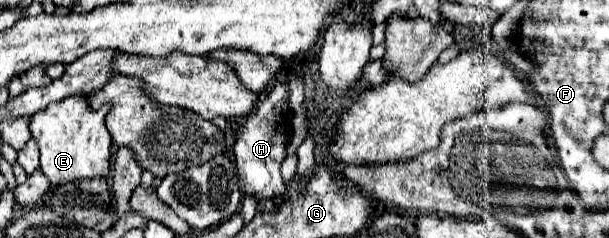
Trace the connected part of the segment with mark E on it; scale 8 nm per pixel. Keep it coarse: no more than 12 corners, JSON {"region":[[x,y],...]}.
{"region":[[71,96],[33,116],[51,188],[109,176],[107,106]]}

